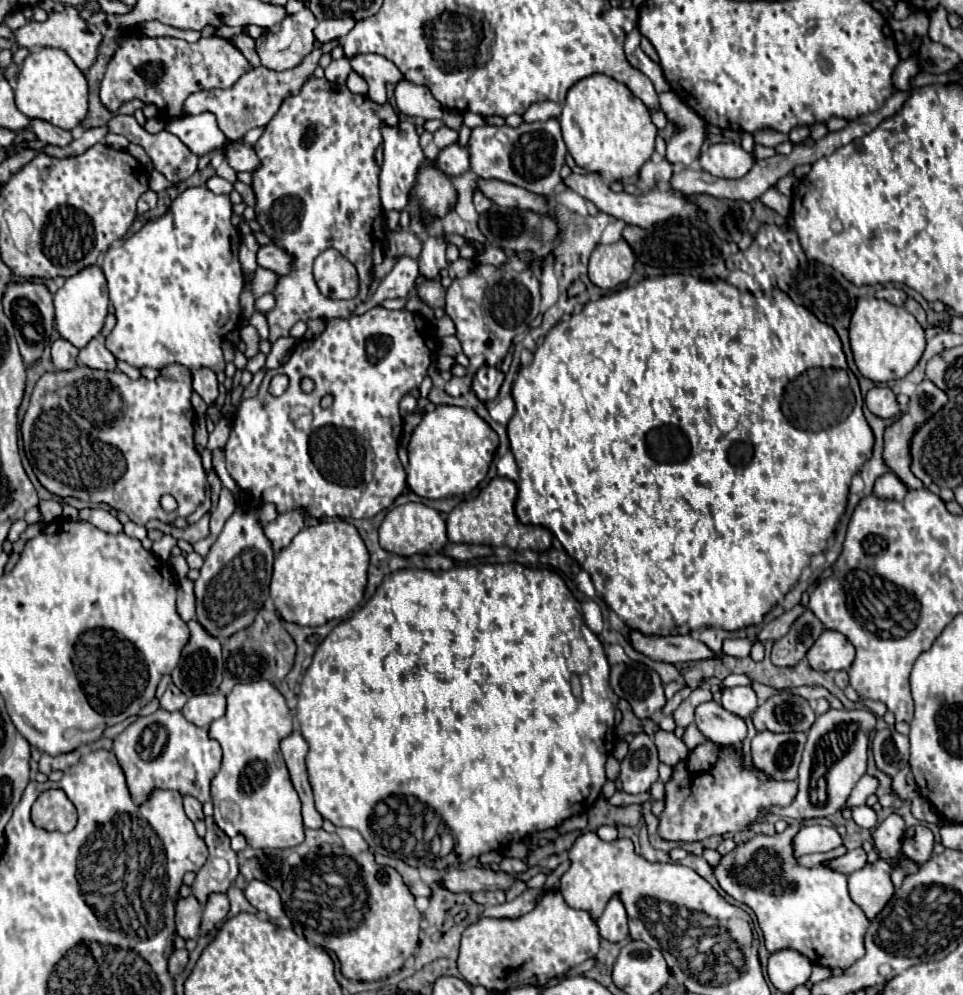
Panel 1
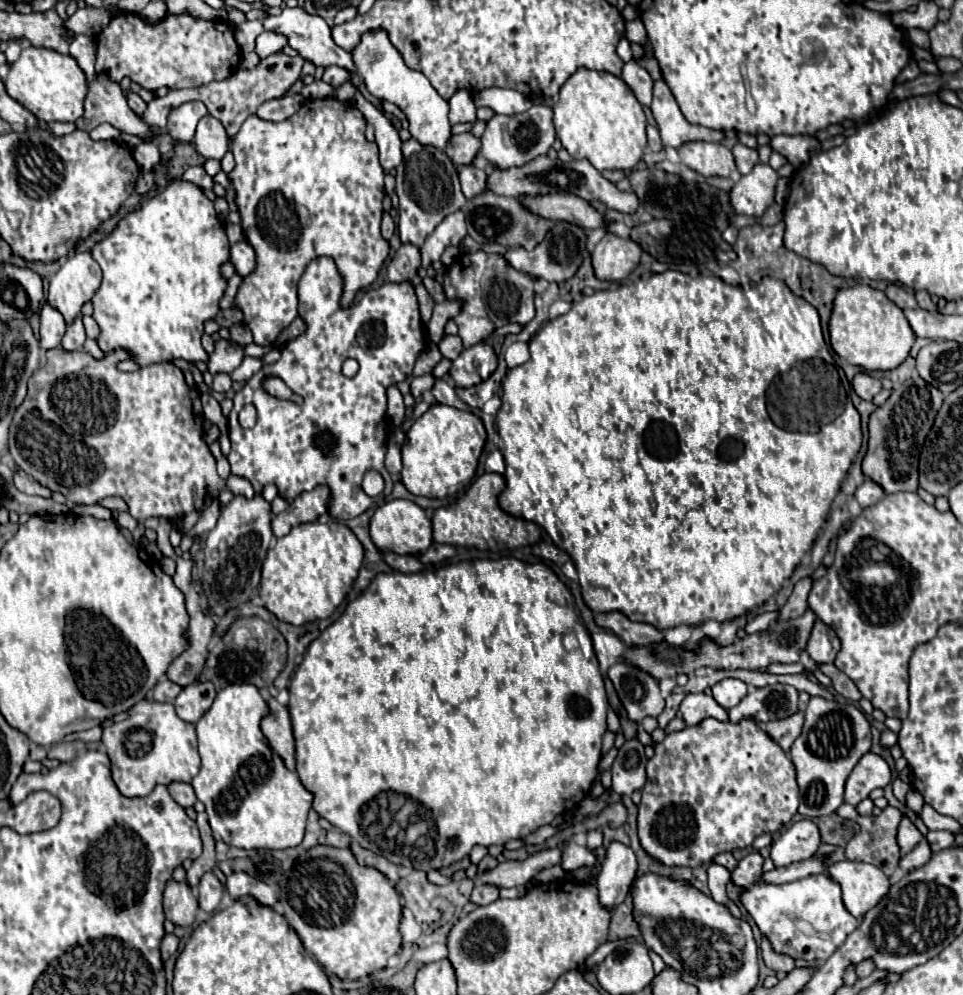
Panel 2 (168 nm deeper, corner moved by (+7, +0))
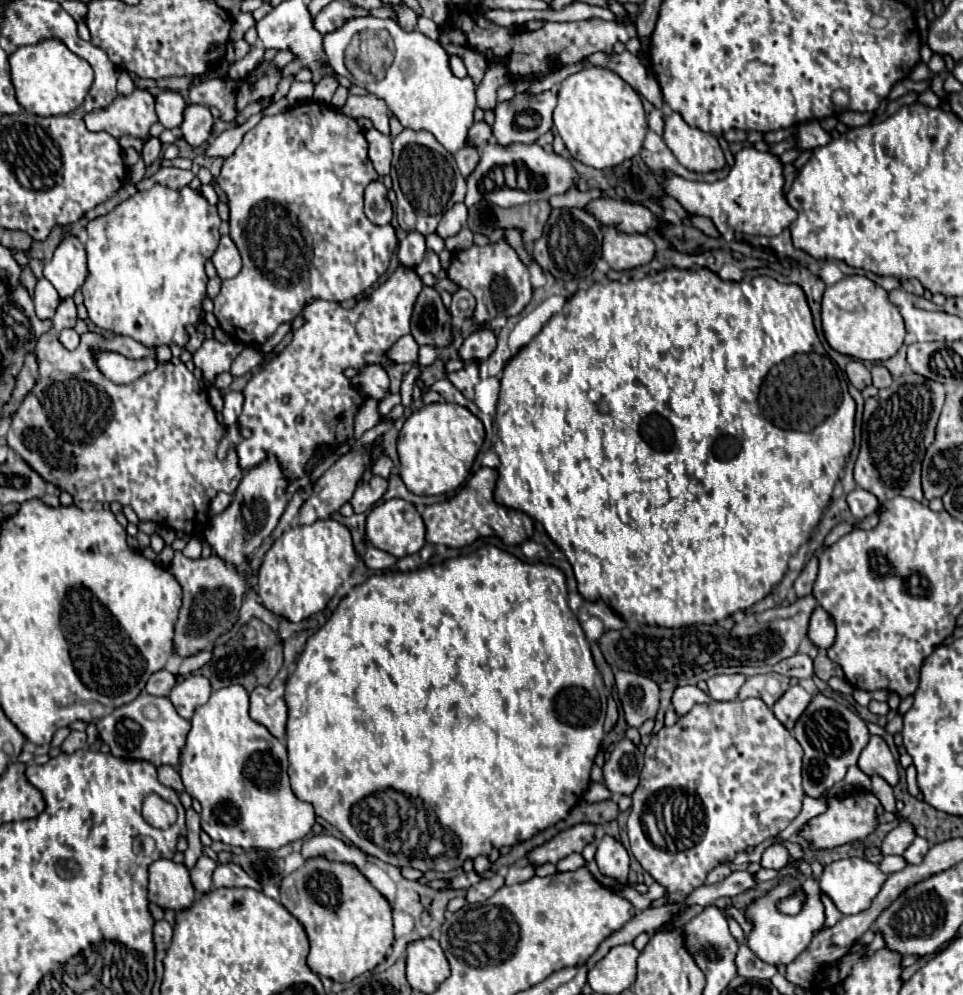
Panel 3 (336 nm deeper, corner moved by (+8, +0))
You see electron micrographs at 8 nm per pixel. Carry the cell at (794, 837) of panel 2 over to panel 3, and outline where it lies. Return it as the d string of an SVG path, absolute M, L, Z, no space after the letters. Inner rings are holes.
M772 845L762 855L764 869L782 869L788 863L788 849L784 845Z

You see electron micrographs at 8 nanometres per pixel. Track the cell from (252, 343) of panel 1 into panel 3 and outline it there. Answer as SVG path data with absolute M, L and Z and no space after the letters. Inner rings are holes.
M212 331L206 333L206 341L202 343L202 347L194 353L194 365L198 369L202 369L206 385L210 385L210 381L224 371L230 371L232 361L242 353L244 345L240 341L228 341L228 343L220 343L214 339Z

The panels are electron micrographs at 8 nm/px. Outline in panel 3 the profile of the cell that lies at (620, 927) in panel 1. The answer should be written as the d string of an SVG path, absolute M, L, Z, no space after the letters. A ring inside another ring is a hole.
M604 837L598 843L598 851L596 851L596 863L602 875L618 881L618 883L626 884L630 869L630 857L620 841L616 841L614 837Z

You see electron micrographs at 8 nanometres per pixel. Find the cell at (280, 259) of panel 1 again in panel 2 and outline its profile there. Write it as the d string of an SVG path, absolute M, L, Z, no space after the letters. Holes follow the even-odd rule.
M239 241L235 245L231 245L229 249L229 261L235 265L235 271L245 277L255 269L255 251L249 243Z

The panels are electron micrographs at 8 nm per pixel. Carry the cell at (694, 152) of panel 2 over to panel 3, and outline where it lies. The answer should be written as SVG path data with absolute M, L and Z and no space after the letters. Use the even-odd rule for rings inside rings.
M676 113L666 115L664 123L664 141L686 169L696 173L710 173L726 167L724 151L714 135L690 127Z

